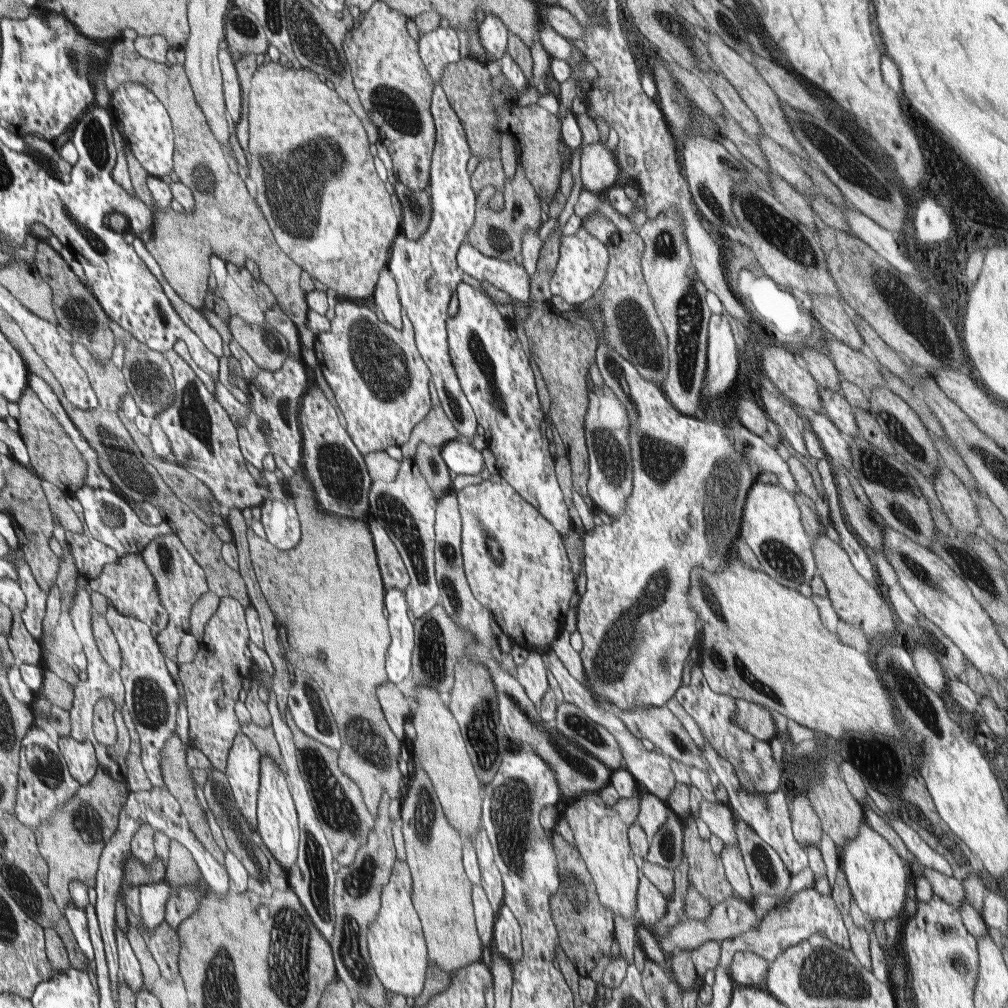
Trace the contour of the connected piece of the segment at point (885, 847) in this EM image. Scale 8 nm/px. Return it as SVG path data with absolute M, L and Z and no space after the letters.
M866 824L857 830L859 832L853 840L845 840L841 845L838 855L839 866L847 879L850 893L860 909L870 915L872 926L877 919L885 922L890 918L900 918L906 903L907 885L912 883L909 865L876 830Z

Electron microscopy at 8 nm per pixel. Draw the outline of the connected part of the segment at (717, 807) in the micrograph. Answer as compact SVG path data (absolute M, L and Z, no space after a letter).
M704 799L697 810L700 820L704 821L710 833L716 835L724 844L732 843L737 846L736 834L734 831L735 814L730 808L724 806L721 802L713 804Z

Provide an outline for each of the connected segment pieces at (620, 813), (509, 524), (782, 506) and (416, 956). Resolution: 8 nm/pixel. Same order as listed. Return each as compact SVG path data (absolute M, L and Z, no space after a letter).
M638 786L632 798L620 797L613 806L606 805L598 792L584 793L561 807L561 812L572 830L574 846L593 879L600 903L612 909L613 916L624 915L632 919L635 926L643 923L636 908L639 889L638 868L632 858L630 838L627 833L628 828L638 820L642 791L644 790Z
M498 474L481 484L470 484L457 492L462 516L462 552L464 568L468 568L468 584L480 596L480 604L490 610L496 626L514 644L532 653L549 648L564 626L564 614L572 594L576 592L570 554L566 554L563 536L535 505L519 495L515 488Z
M756 482L748 491L748 502L744 504L744 522L740 536L753 550L760 567L780 584L800 590L801 584L810 584L818 568L812 554L812 540L806 534L801 514L792 493L784 487Z
M397 859L389 882L382 888L380 909L378 909L376 919L370 921L366 941L368 942L369 958L372 960L378 980L392 995L402 995L410 1000L424 990L426 967L428 967L428 958L430 958L422 921L418 920L414 907L410 866L406 860Z

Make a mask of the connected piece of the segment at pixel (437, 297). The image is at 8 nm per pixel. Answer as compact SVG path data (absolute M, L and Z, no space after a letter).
M450 26L420 32L417 38L420 39L420 55L435 80L435 94L432 96L430 110L438 134L432 155L429 186L432 196L432 222L428 225L428 231L424 231L424 235L420 235L418 240L408 239L404 233L400 233L396 240L392 241L387 269L395 278L401 308L404 308L414 327L415 346L430 370L442 409L454 423L462 442L474 444L474 435L478 435L480 426L473 406L463 392L457 370L452 366L447 333L448 305L453 303L452 294L456 290L456 284L462 280L462 272L458 270L457 252L460 245L467 240L466 233L476 219L476 197L471 187L471 176L466 169L466 164L472 156L471 145L468 144L469 136L442 88L444 67L462 58L462 41L458 32Z

